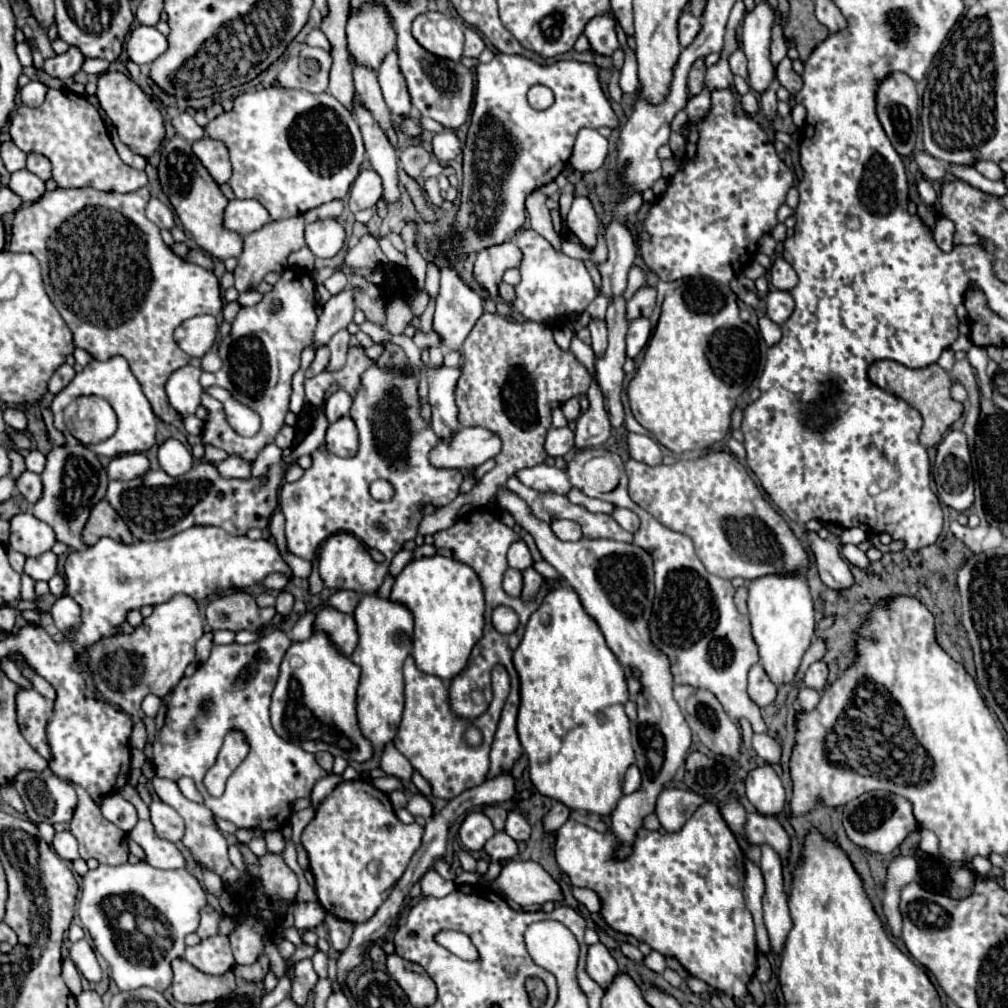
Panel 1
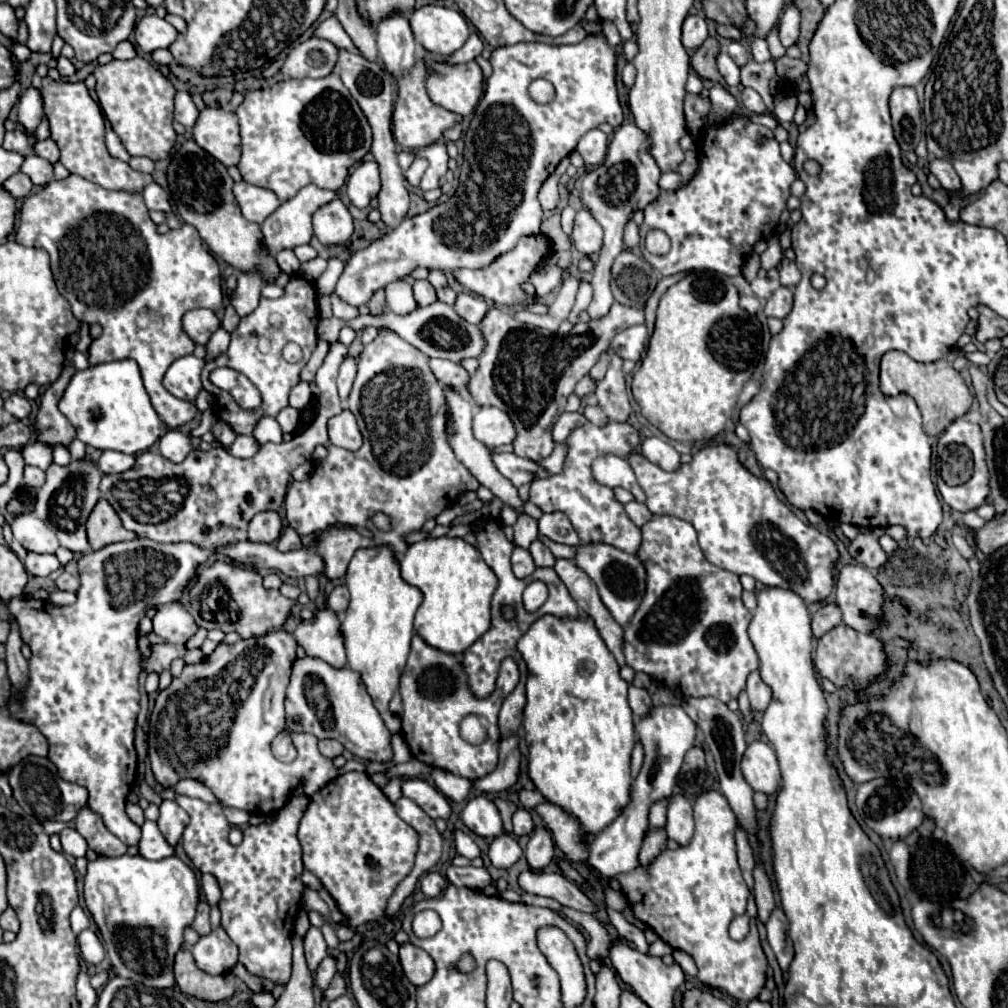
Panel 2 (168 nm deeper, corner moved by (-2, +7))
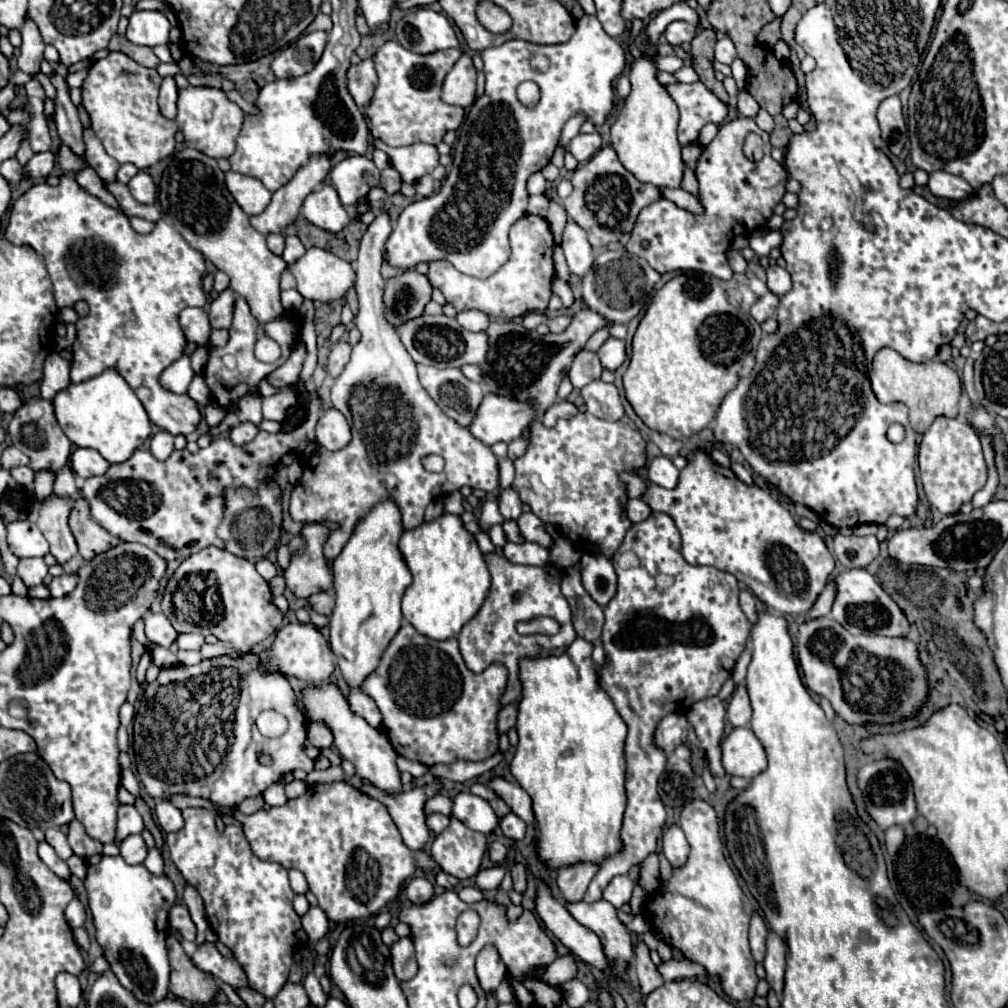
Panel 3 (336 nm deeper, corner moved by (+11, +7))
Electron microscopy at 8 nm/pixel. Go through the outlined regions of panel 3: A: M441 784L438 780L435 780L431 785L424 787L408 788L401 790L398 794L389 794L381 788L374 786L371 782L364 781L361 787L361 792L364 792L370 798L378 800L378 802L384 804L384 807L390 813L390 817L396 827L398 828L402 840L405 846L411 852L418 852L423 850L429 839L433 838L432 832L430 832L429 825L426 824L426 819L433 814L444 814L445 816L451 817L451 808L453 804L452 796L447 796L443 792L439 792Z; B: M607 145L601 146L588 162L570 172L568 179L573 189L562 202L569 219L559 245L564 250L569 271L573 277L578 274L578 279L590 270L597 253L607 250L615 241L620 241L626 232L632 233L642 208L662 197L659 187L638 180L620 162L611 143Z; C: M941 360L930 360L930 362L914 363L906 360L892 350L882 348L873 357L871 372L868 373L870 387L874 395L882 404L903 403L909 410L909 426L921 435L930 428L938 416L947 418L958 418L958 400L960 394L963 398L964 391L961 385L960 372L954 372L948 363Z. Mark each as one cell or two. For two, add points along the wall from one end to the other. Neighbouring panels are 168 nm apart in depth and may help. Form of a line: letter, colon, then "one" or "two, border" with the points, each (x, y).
A: two, border (438, 792), (429, 796), (422, 805), (422, 811), (426, 817)
B: two, border (569, 219), (572, 219), (585, 231), (591, 250), (595, 254)
C: one

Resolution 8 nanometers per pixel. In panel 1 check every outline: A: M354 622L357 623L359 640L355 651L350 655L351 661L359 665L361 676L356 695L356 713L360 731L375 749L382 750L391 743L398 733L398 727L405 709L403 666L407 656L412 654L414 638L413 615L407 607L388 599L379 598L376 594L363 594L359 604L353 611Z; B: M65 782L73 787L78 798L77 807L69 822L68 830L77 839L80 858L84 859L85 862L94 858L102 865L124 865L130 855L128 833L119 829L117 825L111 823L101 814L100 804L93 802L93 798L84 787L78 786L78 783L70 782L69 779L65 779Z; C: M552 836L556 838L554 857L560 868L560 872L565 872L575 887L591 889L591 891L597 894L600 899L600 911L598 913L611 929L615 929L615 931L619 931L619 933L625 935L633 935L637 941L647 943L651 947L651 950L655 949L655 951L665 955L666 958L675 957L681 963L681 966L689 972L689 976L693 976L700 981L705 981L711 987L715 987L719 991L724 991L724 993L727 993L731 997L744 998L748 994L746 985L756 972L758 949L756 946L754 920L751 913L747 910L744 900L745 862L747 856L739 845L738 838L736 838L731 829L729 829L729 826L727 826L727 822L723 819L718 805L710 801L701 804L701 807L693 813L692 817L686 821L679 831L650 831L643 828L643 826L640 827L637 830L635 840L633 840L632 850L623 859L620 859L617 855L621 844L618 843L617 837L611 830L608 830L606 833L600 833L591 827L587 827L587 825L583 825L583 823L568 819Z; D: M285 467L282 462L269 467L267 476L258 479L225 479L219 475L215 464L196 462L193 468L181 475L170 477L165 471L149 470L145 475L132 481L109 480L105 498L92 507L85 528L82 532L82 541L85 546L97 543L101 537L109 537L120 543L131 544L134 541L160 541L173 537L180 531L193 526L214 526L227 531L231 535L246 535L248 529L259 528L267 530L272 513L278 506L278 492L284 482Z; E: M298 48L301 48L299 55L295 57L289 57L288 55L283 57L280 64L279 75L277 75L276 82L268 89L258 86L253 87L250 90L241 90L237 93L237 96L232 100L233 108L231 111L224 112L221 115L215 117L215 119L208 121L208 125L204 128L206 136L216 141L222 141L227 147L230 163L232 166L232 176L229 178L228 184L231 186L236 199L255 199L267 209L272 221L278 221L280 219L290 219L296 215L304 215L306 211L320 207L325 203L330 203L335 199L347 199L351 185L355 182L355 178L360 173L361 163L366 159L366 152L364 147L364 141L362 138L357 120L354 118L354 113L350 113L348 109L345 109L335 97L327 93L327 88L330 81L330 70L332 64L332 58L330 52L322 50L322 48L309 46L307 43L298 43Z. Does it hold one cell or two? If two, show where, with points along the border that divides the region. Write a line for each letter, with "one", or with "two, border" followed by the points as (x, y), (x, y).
A: one
B: one
C: one
D: two, border (104, 499), (121, 517), (135, 540)
E: two, border (276, 82), (290, 88), (302, 88), (316, 93), (326, 92)

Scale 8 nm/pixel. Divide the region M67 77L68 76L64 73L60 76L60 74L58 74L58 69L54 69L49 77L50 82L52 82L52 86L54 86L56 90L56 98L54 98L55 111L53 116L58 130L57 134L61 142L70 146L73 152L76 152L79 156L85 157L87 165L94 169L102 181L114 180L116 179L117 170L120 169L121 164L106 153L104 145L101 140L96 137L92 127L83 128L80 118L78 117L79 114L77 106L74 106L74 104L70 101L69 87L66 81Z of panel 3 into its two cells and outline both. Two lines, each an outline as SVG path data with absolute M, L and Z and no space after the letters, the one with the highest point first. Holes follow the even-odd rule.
M54 69L49 77L52 86L56 90L56 98L54 98L55 111L53 113L54 121L61 142L70 146L72 151L76 152L79 156L85 157L84 128L78 117L77 106L74 106L70 101L67 77L64 73L60 76L58 69Z
M92 127L84 128L83 141L87 165L94 169L102 181L116 179L117 170L120 169L121 164L106 153L104 145L96 137Z

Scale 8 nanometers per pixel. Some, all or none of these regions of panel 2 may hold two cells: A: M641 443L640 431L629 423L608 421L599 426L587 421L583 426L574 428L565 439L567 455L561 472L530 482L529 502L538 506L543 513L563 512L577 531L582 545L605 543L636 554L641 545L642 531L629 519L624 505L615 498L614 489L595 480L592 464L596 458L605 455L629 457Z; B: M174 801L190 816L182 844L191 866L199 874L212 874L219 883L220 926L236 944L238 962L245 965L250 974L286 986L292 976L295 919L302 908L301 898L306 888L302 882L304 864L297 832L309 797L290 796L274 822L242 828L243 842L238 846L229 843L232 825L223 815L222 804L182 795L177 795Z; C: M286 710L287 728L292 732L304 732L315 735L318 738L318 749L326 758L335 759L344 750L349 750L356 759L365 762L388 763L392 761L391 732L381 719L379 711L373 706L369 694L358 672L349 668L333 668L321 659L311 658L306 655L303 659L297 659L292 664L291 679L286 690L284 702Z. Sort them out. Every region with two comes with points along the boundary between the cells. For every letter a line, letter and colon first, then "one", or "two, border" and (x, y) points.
A: one
B: one
C: two, border (318, 740), (323, 738), (336, 739), (344, 749)

